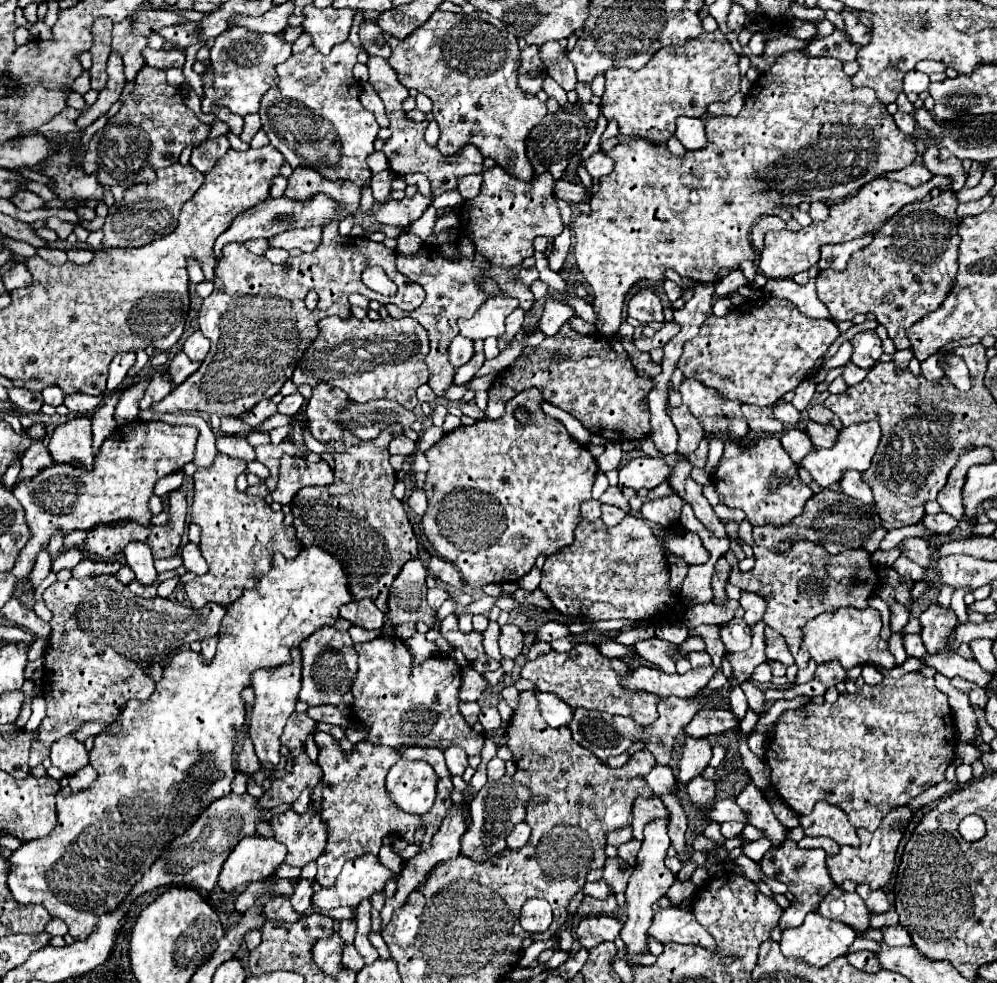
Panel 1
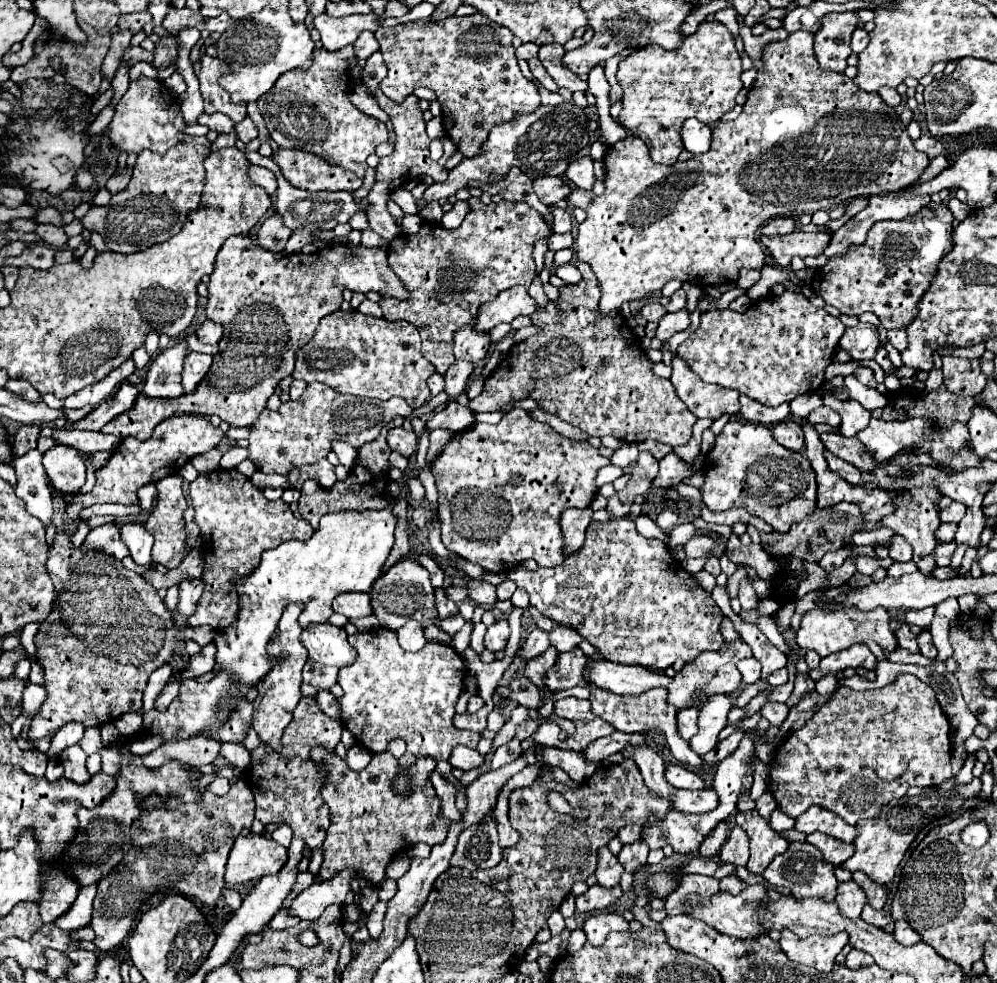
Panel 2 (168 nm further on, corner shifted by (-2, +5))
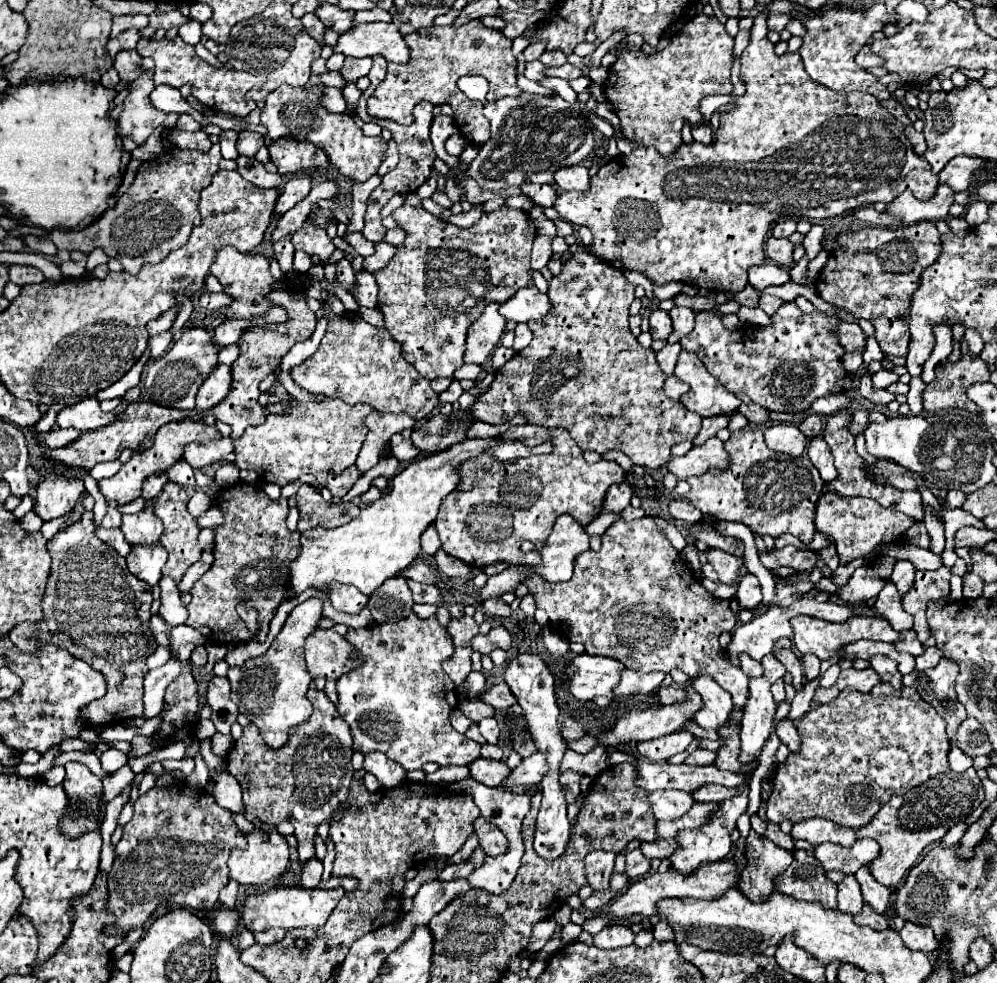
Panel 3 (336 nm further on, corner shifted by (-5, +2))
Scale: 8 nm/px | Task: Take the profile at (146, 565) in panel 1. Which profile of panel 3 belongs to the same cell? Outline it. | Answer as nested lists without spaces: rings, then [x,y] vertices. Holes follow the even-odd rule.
[[[144,508],[136,514],[124,514],[120,530],[130,544],[152,544],[162,534],[162,522],[152,508]]]

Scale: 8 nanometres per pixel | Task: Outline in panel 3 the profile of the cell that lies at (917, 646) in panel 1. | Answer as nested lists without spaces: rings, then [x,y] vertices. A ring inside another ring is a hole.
[[[914,630],[902,632],[902,640],[898,640],[894,646],[896,646],[896,650],[908,652],[908,654],[912,654],[912,656],[920,656],[920,654],[924,652],[924,646],[922,646],[922,642],[916,638],[916,632],[914,632]]]

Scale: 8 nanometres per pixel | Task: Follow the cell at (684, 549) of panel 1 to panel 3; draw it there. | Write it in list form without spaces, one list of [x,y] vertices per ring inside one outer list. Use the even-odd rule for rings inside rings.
[[[712,548],[708,550],[708,562],[714,566],[716,574],[718,574],[718,580],[722,584],[736,584],[736,578],[738,578],[738,570],[742,566],[742,558],[736,558],[724,550],[718,550],[718,548]]]

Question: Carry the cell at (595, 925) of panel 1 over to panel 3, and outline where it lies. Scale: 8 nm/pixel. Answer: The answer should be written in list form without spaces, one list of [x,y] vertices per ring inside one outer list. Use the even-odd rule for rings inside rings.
[[[612,924],[604,926],[596,936],[594,936],[594,946],[596,948],[622,948],[634,944],[634,934],[630,928]]]

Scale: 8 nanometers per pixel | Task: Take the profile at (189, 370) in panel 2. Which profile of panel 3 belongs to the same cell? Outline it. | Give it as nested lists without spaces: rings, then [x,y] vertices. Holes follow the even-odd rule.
[[[216,366],[216,370],[208,376],[208,382],[200,386],[196,396],[196,410],[210,410],[218,406],[232,388],[232,372],[230,366]]]

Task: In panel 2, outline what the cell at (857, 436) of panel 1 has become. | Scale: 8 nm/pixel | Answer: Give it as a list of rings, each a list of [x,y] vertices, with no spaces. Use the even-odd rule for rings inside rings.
[[[911,417],[907,421],[883,421],[883,419],[871,419],[871,423],[859,431],[855,435],[871,453],[875,461],[885,461],[901,451],[907,449],[915,449],[919,453],[929,451],[933,459],[937,459],[939,465],[951,467],[951,469],[965,469],[965,467],[977,467],[977,463],[981,463],[981,459],[973,459],[973,455],[961,455],[961,447],[965,447],[965,439],[967,439],[967,427],[961,423],[955,423],[953,427],[941,431],[939,427],[935,427],[929,419],[925,417]]]

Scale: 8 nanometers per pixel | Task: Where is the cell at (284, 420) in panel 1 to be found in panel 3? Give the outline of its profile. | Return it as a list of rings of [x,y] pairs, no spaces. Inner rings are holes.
[[[222,436],[218,440],[206,440],[206,442],[192,442],[190,446],[184,448],[182,458],[192,466],[192,468],[206,468],[226,454],[232,452],[234,440],[230,436]]]

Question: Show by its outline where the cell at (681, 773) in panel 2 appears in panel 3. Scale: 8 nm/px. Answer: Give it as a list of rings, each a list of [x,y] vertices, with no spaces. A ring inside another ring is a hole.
[[[702,786],[692,796],[698,802],[722,802],[722,800],[728,800],[728,798],[732,798],[736,794],[738,794],[738,790],[724,788],[724,786]]]

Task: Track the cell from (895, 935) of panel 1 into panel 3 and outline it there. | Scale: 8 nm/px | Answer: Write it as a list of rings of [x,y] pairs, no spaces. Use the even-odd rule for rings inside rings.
[[[906,922],[904,928],[898,934],[904,940],[904,944],[912,950],[920,950],[920,952],[926,952],[926,954],[938,950],[936,936],[928,926],[918,926],[914,922]]]

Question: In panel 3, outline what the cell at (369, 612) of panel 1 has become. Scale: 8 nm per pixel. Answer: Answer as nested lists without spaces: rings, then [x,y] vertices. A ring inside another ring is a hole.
[[[330,582],[328,586],[324,586],[324,592],[328,594],[332,606],[338,612],[346,614],[358,614],[368,602],[368,596],[360,594],[360,590],[356,590],[354,586],[340,586],[338,582]]]

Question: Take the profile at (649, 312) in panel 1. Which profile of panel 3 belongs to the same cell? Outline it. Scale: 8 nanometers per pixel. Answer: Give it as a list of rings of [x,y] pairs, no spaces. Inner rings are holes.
[[[654,310],[650,314],[650,334],[654,340],[666,340],[672,332],[672,320],[668,312],[664,310]]]

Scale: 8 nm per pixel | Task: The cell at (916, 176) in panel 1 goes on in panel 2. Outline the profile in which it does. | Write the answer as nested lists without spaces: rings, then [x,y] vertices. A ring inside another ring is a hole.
[[[941,155],[941,157],[935,157],[935,159],[933,159],[925,169],[923,169],[919,181],[929,181],[929,179],[933,179],[933,177],[939,175],[947,165],[949,165],[949,161],[947,161],[943,155]]]

